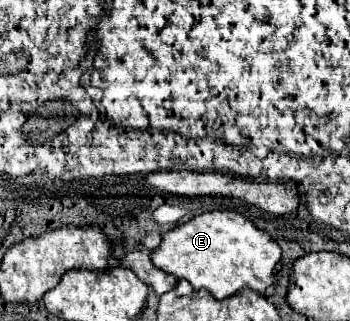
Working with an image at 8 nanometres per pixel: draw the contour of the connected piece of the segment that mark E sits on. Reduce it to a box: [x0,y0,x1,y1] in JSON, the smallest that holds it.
[152,210,280,300]

